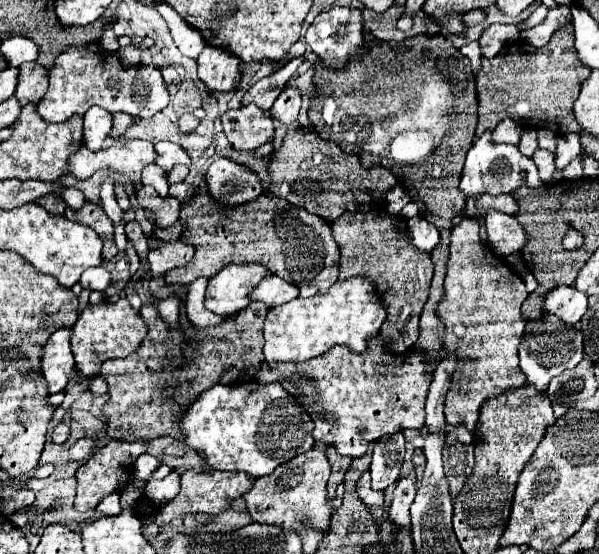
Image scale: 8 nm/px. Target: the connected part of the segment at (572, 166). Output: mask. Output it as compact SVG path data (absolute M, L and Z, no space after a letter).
M576 156L574 162L570 162L566 170L562 170L562 176L564 176L564 180L578 180L578 178L582 178L582 156Z

